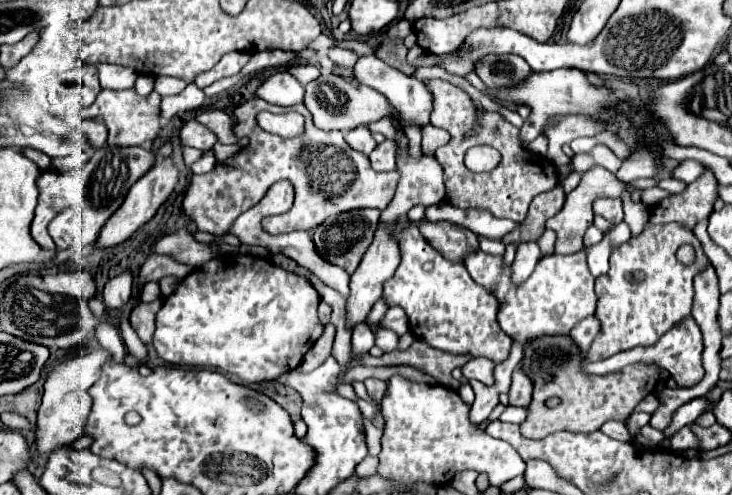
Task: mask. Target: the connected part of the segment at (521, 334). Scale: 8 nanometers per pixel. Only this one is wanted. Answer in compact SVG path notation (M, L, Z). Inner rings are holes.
M476 249L464 255L464 265L470 277L500 301L498 325L522 347L540 335L566 335L580 319L586 319L596 311L598 297L594 293L594 277L588 271L584 251L572 255L544 255L536 263L532 277L520 285L512 283L512 267L504 263L502 255L488 255L482 249Z

